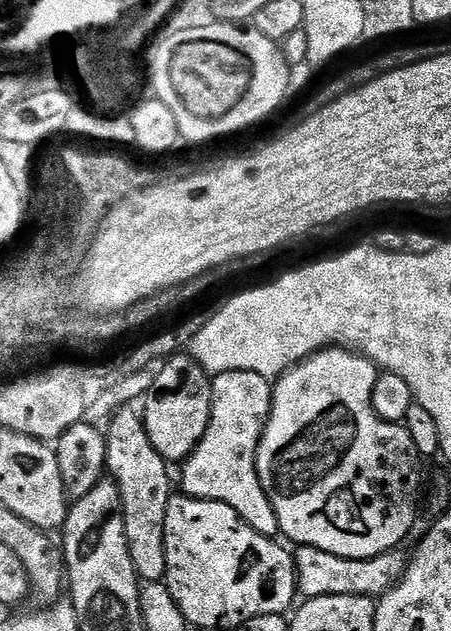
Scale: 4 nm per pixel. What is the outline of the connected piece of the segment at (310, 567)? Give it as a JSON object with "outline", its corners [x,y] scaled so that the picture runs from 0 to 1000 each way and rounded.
{"outline":[[[661,865],[647,875],[652,900],[661,906],[661,937],[678,951],[712,945],[816,945],[845,948],[891,913],[905,892],[891,872],[854,875],[814,887],[774,887],[718,872]]]}

